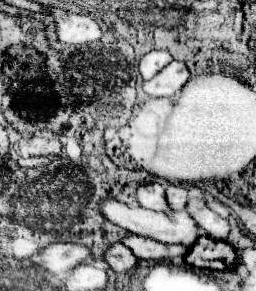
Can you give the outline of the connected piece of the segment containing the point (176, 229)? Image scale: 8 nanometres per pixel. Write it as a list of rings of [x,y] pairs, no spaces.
[[[104,199],[98,203],[98,211],[102,213],[102,217],[122,229],[126,229],[132,235],[142,235],[142,237],[150,237],[156,239],[160,243],[178,243],[184,247],[190,247],[190,243],[194,243],[198,239],[198,227],[194,225],[194,219],[182,211],[182,213],[174,213],[174,211],[150,211],[150,209],[142,209],[142,207],[128,207],[126,203],[120,203],[116,199]]]

